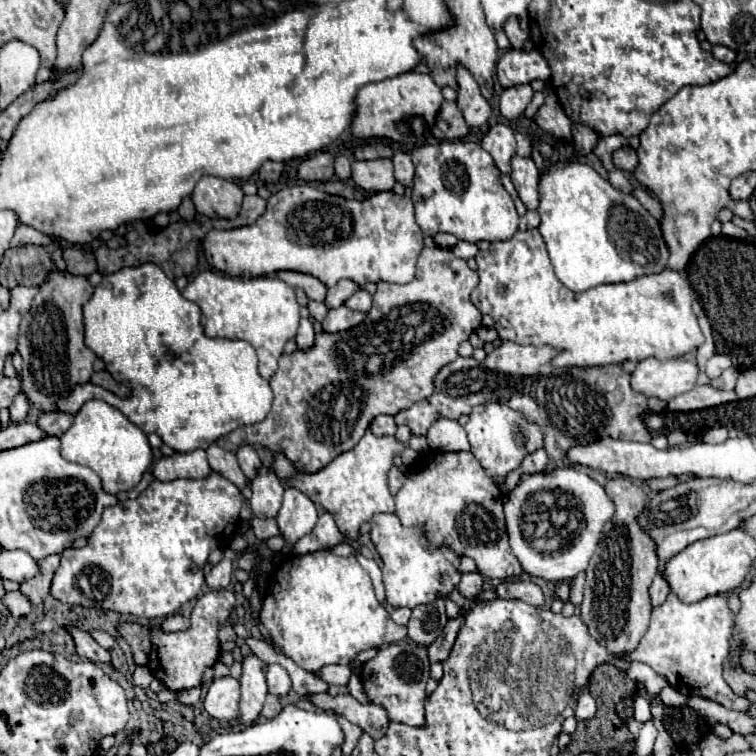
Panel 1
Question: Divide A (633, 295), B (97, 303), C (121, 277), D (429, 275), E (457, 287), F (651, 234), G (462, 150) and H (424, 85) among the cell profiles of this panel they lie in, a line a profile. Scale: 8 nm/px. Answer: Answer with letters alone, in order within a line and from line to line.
A
B C
D E
F
G
H

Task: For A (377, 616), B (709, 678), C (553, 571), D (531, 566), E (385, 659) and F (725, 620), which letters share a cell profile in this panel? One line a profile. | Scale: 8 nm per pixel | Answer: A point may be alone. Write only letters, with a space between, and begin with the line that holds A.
A
B F
C D
E

